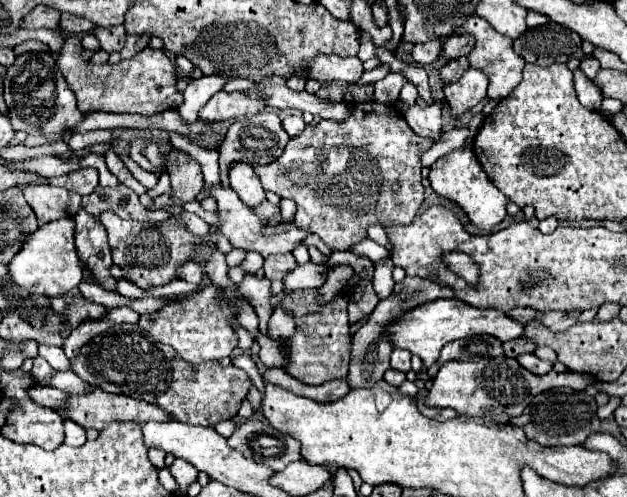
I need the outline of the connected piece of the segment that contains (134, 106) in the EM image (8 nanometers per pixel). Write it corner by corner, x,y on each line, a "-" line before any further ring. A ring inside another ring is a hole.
68,38
66,44
62,46
62,52
58,56
58,70
62,72
62,76
66,78
68,86
72,88
72,92
78,98
78,108
86,114
92,110
100,110
100,112
118,112
118,114
158,114
170,106
180,106
182,104
182,94
176,90
176,68
172,66
172,62
168,60
168,56
162,50
152,50
152,48
144,48
142,52
138,52
134,58
130,60
120,60
116,66
112,64
92,64
92,62
84,62
80,58
82,46
78,38

